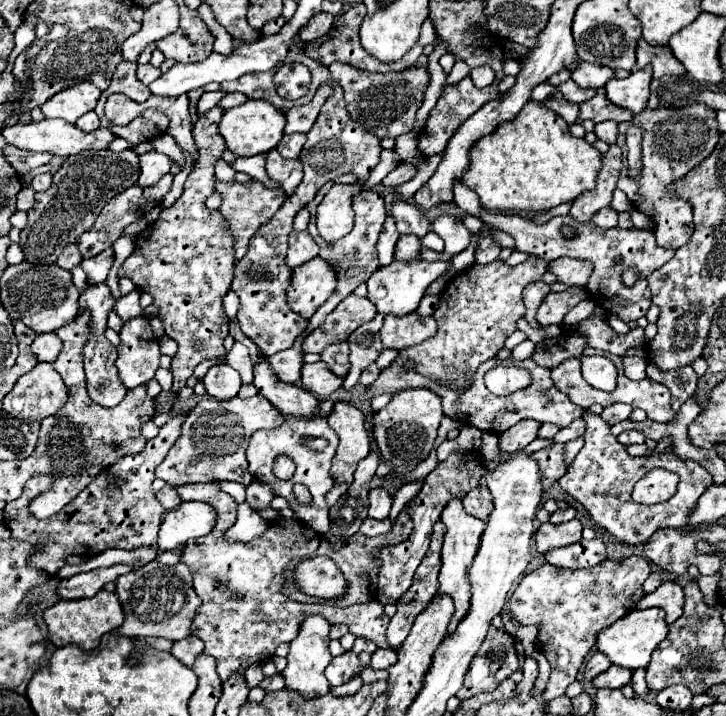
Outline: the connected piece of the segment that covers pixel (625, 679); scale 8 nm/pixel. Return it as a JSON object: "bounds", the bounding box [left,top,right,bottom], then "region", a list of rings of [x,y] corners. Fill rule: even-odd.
{"bounds":[592,665,632,689],"region":[[[610,665],[604,673],[600,673],[598,677],[592,679],[592,685],[598,687],[598,689],[600,687],[604,687],[604,689],[622,689],[624,685],[630,683],[630,677],[632,677],[630,669]]]}

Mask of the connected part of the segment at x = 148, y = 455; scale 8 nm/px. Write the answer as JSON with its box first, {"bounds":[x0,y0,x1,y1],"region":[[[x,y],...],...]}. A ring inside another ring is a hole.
{"bounds":[4,415,184,575],"region":[[[184,415],[168,421],[154,439],[146,441],[144,451],[136,455],[124,457],[124,471],[118,465],[110,465],[102,469],[96,479],[78,493],[60,513],[50,519],[38,521],[28,513],[28,507],[22,507],[22,495],[4,507],[4,523],[12,531],[12,537],[18,541],[36,543],[40,537],[48,537],[44,549],[32,557],[32,565],[44,569],[50,575],[56,575],[64,565],[66,557],[94,557],[104,549],[138,549],[138,547],[154,547],[158,545],[158,529],[164,515],[164,507],[156,501],[152,493],[154,469],[164,461],[168,449],[174,445],[180,435],[180,425]]]}

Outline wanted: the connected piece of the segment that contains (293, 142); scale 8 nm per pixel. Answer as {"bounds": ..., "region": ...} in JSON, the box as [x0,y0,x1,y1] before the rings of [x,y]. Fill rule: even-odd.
{"bounds":[276,133,306,159],"region":[[[304,133],[284,135],[276,149],[278,149],[278,153],[280,153],[284,159],[298,159],[304,143],[306,143],[306,135],[304,135]]]}

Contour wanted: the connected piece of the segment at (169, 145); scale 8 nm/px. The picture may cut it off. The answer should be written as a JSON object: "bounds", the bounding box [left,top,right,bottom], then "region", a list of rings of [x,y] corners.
{"bounds":[152,133,184,167],"region":[[[164,133],[164,135],[156,137],[152,143],[154,143],[154,149],[156,149],[156,151],[160,151],[160,153],[168,155],[170,159],[176,159],[176,161],[180,163],[180,167],[184,165],[184,157],[182,157],[182,151],[180,151],[180,147],[176,145],[174,137],[170,137],[168,133]]]}

